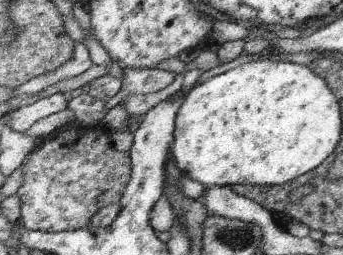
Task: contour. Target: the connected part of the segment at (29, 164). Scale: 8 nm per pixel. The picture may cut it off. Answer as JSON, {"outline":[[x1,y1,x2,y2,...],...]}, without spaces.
{"outline":[[102,128,91,132,63,130,41,140,23,162,23,184,19,186,21,230,61,233,86,228,95,214,109,204,118,204,131,176,128,152,117,152]]}

